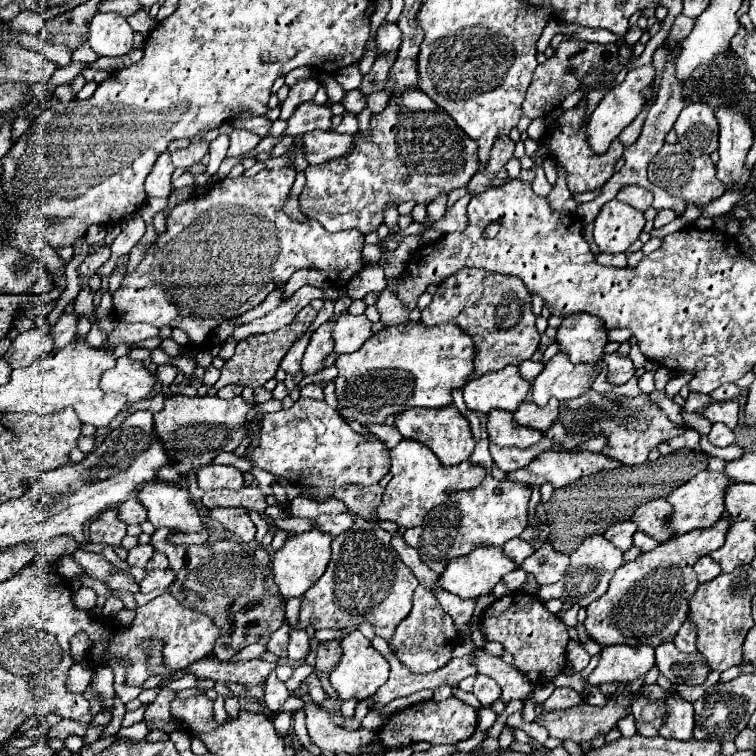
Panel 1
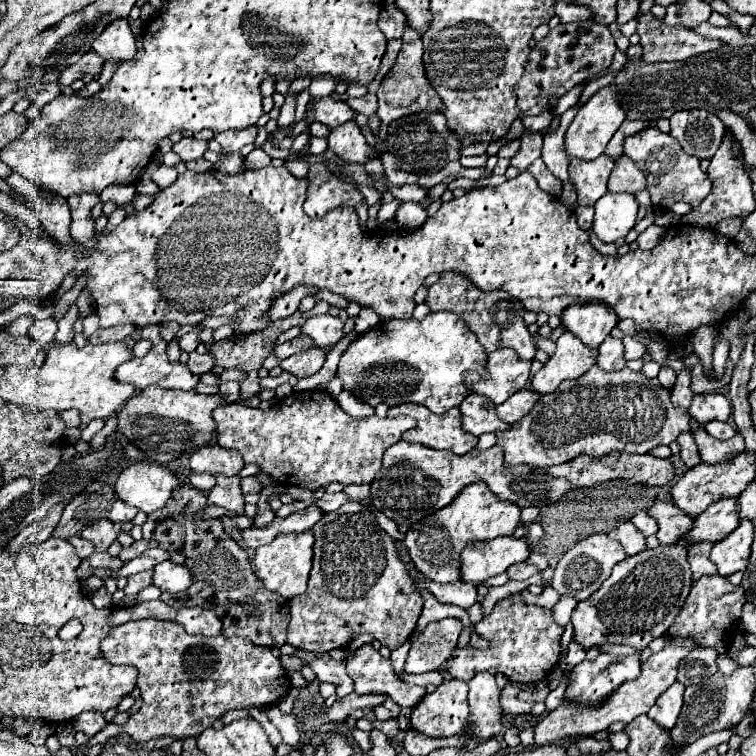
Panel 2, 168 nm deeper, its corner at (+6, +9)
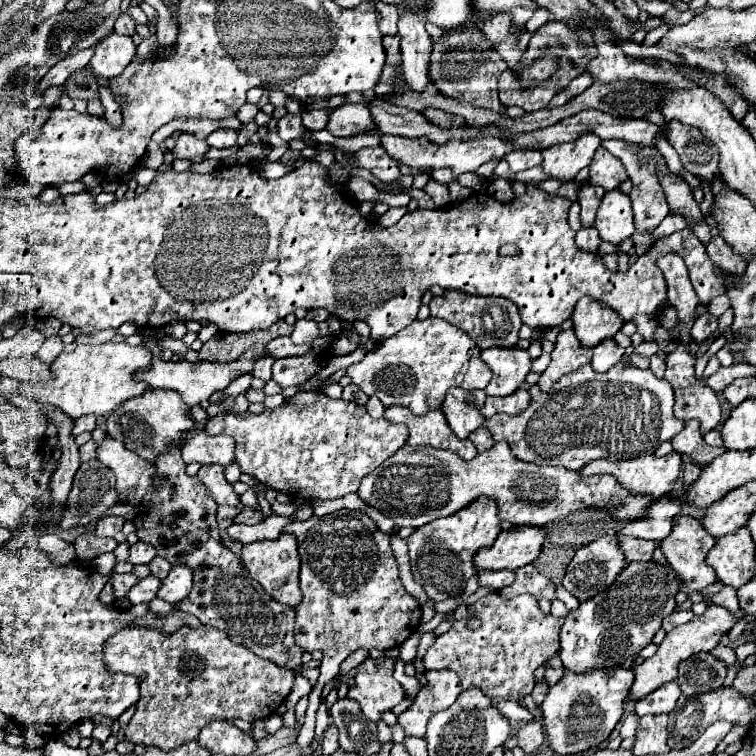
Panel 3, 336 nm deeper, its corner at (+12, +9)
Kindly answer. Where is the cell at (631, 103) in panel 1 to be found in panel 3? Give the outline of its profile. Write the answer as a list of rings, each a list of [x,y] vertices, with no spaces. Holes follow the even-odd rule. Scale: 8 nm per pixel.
[[[582,135],[574,143],[560,143],[542,151],[544,163],[542,171],[562,183],[574,181],[576,175],[592,163],[594,151],[598,149],[600,139],[596,135]]]

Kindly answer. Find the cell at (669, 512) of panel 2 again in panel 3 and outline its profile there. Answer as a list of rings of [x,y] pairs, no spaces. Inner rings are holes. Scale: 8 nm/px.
[[[678,515],[672,521],[672,533],[662,541],[660,549],[666,555],[670,567],[686,581],[686,585],[694,591],[702,591],[704,587],[716,583],[716,573],[712,567],[706,565],[706,553],[712,549],[712,545],[716,543],[716,539],[712,535],[708,535],[708,531],[702,527],[702,523],[698,519],[686,517],[686,515]]]

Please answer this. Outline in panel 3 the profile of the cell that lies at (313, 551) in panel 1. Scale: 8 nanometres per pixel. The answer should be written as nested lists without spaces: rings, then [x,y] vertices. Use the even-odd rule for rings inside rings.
[[[282,533],[274,541],[256,541],[250,545],[244,545],[240,555],[244,567],[248,569],[250,577],[256,579],[264,591],[278,603],[296,607],[302,601],[302,591],[298,587],[298,571],[300,571],[300,557],[296,551],[296,539],[290,533]]]

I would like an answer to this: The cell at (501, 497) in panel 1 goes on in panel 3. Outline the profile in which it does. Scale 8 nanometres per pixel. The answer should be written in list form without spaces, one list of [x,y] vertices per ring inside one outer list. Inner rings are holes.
[[[480,497],[462,511],[444,519],[436,519],[428,525],[422,525],[410,535],[406,543],[408,543],[412,575],[416,583],[422,585],[430,601],[446,601],[450,597],[460,597],[464,593],[466,581],[476,575],[476,567],[472,565],[474,555],[480,549],[490,547],[500,531],[502,529],[500,529],[496,501]]]

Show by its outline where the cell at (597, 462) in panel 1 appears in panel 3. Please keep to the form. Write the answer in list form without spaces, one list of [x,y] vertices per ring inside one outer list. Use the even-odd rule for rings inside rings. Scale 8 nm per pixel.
[[[670,453],[664,457],[646,455],[628,461],[594,461],[580,469],[582,475],[602,475],[610,473],[618,479],[620,485],[634,493],[652,493],[654,497],[664,497],[670,493],[680,475],[682,457],[678,453]]]

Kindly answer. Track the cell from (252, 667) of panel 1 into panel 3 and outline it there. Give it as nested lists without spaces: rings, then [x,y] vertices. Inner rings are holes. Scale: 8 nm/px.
[[[126,627],[104,645],[108,669],[146,677],[140,681],[136,713],[126,727],[126,739],[142,745],[174,749],[198,739],[200,729],[216,719],[256,721],[270,717],[288,697],[294,673],[232,643],[214,627],[182,627],[164,637],[156,629]]]

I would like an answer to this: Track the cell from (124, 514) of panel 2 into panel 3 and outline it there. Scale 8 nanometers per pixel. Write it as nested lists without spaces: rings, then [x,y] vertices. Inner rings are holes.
[[[104,517],[104,519],[100,519],[94,533],[98,537],[114,537],[118,531],[122,531],[122,525],[124,525],[124,519],[120,519],[120,517]]]

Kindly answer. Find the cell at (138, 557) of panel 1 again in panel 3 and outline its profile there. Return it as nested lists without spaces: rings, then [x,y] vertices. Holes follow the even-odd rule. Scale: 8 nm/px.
[[[142,541],[130,545],[130,557],[128,557],[130,563],[134,563],[134,565],[136,563],[150,563],[152,557],[156,557],[156,549],[152,545],[142,543]]]

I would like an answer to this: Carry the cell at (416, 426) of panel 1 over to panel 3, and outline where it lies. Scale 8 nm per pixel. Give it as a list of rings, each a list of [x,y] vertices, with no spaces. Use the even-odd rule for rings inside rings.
[[[388,407],[384,417],[390,423],[404,423],[408,427],[410,445],[452,449],[462,459],[474,459],[474,455],[478,453],[470,439],[460,441],[460,439],[456,439],[456,435],[452,435],[444,415],[440,411],[432,411],[426,415],[412,415],[412,411],[408,411],[408,407]]]

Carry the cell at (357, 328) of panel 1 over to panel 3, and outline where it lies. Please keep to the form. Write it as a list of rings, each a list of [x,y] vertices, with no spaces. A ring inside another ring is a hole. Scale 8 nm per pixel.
[[[300,319],[294,323],[294,331],[290,335],[290,339],[298,345],[298,343],[312,343],[318,337],[318,325],[312,319]]]

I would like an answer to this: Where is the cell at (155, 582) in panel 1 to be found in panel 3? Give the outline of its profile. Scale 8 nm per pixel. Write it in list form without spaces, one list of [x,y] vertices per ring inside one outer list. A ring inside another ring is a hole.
[[[184,565],[172,567],[170,575],[162,581],[162,587],[158,591],[158,597],[176,605],[180,599],[186,599],[192,589],[192,571]]]

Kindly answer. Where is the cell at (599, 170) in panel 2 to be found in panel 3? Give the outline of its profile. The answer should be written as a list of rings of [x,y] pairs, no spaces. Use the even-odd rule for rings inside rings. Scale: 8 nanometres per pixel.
[[[584,183],[580,187],[580,205],[582,205],[582,225],[584,227],[594,227],[594,219],[596,219],[596,211],[600,207],[600,201],[604,197],[604,189],[600,187],[592,187],[588,183]]]

